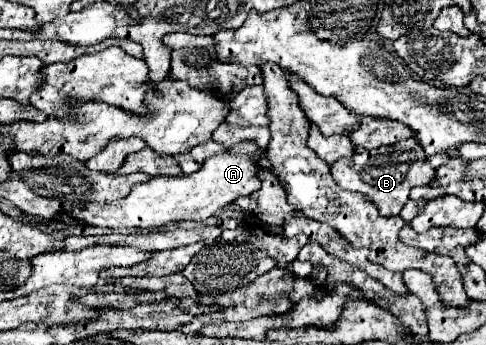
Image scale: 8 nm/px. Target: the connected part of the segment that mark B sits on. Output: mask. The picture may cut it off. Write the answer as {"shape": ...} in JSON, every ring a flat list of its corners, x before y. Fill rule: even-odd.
{"shape":[[409,138,387,148,357,152,351,158,341,158,331,164,331,176,343,190,367,194,369,200,379,208,381,216,397,216,409,200,409,190,413,186,429,184,435,176,435,168,431,168,425,158,425,150]]}

